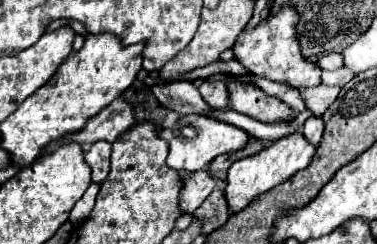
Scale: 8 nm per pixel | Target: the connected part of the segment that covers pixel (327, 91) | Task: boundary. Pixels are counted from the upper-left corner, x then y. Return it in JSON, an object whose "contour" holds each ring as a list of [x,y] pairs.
{"contour":[[[316,86],[316,88],[298,88],[300,96],[306,104],[306,108],[312,112],[312,116],[322,116],[326,112],[326,108],[336,100],[336,96],[340,94],[338,86]]]}

